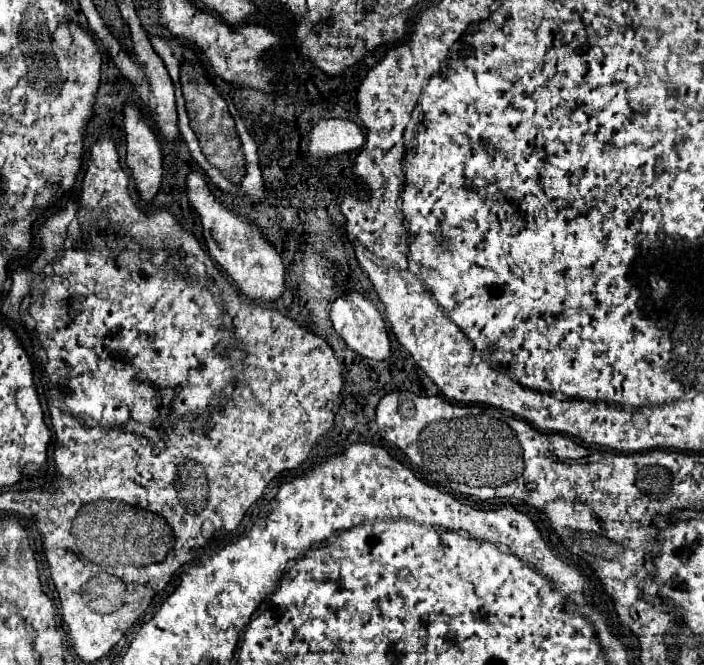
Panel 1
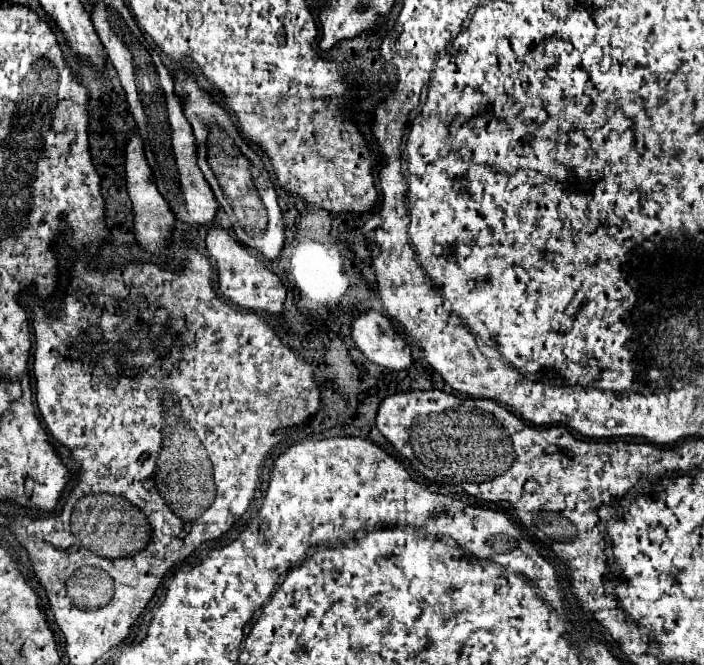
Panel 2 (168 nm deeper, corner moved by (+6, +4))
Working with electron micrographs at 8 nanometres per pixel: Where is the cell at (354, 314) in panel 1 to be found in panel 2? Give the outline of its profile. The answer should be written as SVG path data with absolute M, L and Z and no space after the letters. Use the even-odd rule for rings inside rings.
M377 310L357 314L353 320L353 340L375 364L389 370L405 370L413 364L409 342L395 330L391 318Z

